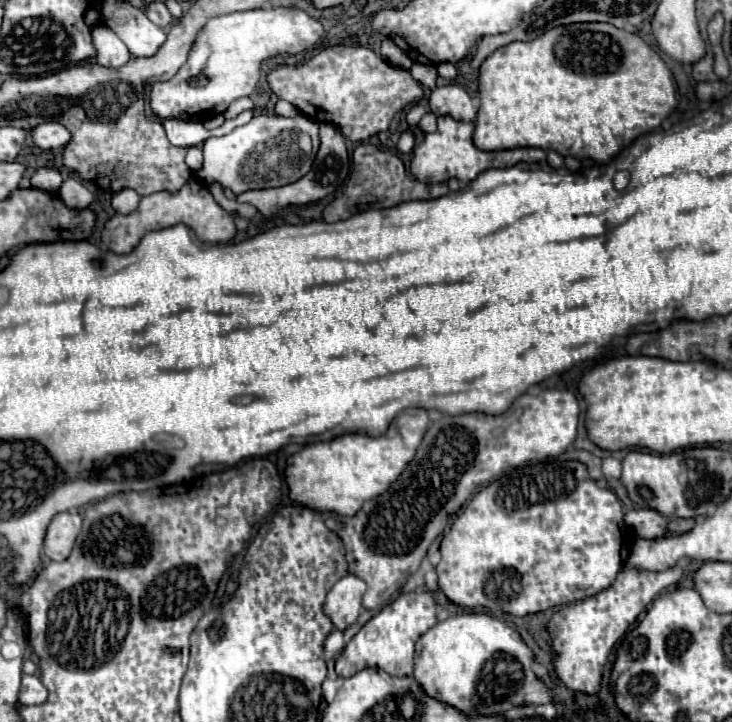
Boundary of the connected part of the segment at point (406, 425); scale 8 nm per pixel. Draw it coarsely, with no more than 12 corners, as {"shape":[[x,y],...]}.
{"shape":[[406,409],[382,437],[306,445],[290,497],[352,517],[414,459],[430,425]]}

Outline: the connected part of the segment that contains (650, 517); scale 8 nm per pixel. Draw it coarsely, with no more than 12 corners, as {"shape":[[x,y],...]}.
{"shape":[[632,509],[624,521],[640,539],[668,533],[654,509]]}

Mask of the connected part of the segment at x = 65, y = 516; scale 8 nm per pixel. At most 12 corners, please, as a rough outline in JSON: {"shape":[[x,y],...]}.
{"shape":[[58,513],[46,529],[46,557],[66,561],[82,519]]}

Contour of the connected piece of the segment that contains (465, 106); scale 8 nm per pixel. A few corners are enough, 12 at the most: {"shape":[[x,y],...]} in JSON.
{"shape":[[460,85],[436,87],[430,111],[474,121],[476,105]]}

